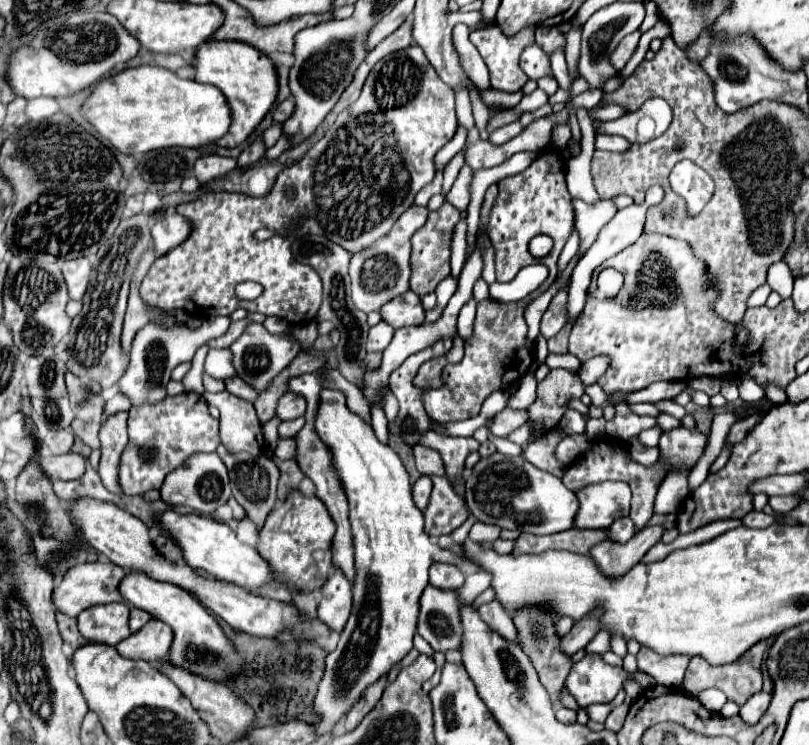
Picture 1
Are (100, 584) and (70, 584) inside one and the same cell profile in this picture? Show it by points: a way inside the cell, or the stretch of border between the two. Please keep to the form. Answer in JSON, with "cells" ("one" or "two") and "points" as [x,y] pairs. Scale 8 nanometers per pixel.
{"cells":"one","points":[[86,590]]}

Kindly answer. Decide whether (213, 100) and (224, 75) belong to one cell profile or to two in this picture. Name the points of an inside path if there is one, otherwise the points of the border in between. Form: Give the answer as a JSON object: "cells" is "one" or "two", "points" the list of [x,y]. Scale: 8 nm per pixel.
{"cells":"two","points":[[194,80],[200,82],[200,84],[215,86],[228,101],[232,123],[226,135],[218,140]]}

